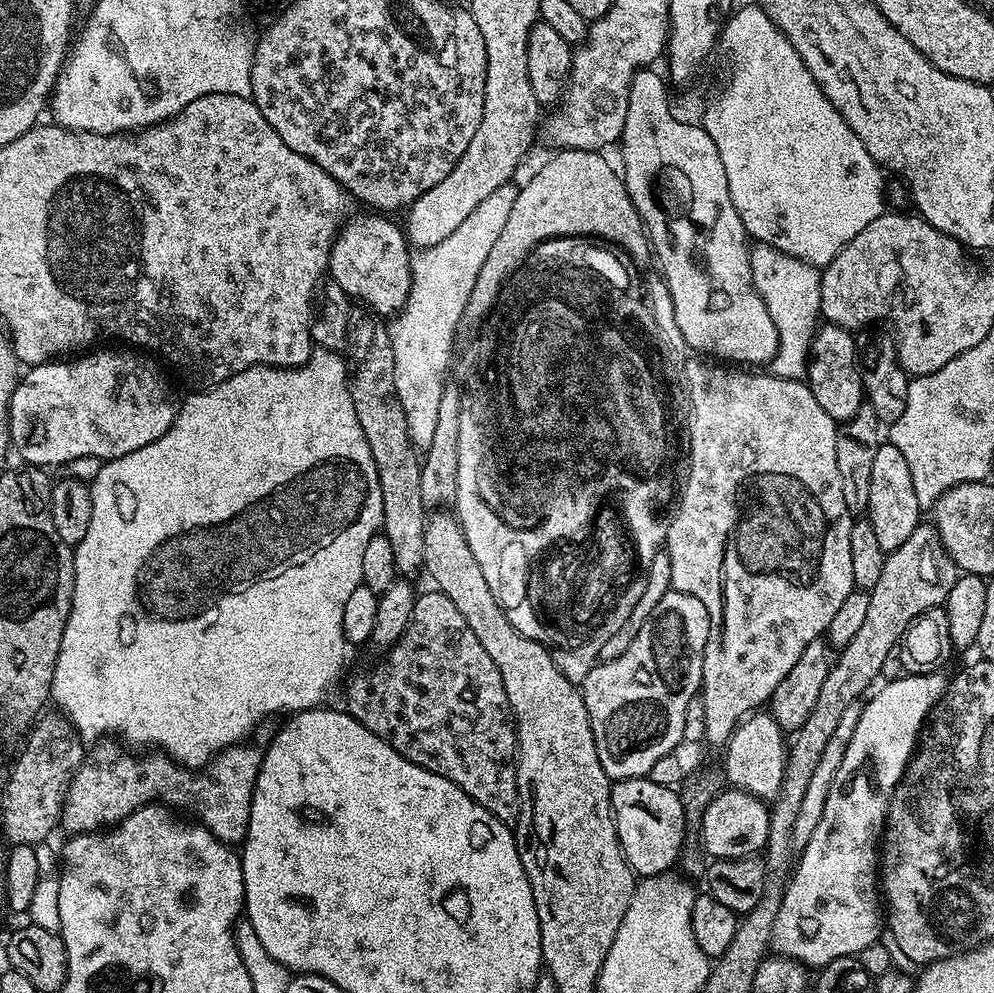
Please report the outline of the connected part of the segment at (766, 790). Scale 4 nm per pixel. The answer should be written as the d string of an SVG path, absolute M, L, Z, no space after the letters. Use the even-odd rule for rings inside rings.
M764 710L749 715L732 733L726 751L722 772L727 783L733 789L748 792L762 801L772 801L782 786L784 767L788 761L786 733L775 717Z

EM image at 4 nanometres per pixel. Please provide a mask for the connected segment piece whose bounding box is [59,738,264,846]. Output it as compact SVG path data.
M108 738L97 743L96 748L87 753L80 761L80 767L72 774L72 781L68 783L68 793L64 795L64 809L60 815L59 827L65 828L65 833L79 834L82 832L99 832L109 826L115 826L124 820L134 810L143 804L163 802L173 809L185 808L193 812L195 819L208 828L216 837L229 846L236 846L243 841L248 833L250 820L250 802L254 794L254 786L258 778L260 763L264 757L263 751L252 742L241 742L231 748L223 748L217 756L212 757L209 764L203 768L190 769L174 760L169 760L163 754L156 756L131 756L128 752L120 752L121 745L115 739Z

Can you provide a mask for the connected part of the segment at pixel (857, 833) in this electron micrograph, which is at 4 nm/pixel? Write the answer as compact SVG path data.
M940 670L905 674L896 681L881 683L881 688L863 701L864 709L858 718L858 726L854 726L854 738L850 738L850 746L846 746L846 754L842 758L842 766L838 766L834 774L834 782L830 782L830 794L826 794L826 807L822 809L822 822L818 822L814 834L810 834L810 842L806 842L799 853L794 871L787 881L782 906L774 920L770 945L773 953L789 956L809 969L819 970L834 962L834 958L859 957L862 950L879 941L882 933L882 892L878 887L878 849L882 844L884 819L888 817L888 804L904 776L908 759L916 751L918 737L937 701L948 691L949 681L946 676L944 680L944 674Z

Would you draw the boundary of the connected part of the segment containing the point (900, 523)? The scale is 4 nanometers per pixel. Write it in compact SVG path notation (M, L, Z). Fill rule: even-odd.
M884 443L874 458L874 466L870 473L870 502L866 519L874 526L874 535L878 537L884 553L898 550L910 534L922 523L922 509L914 494L914 481L910 478L910 465L902 458L902 450L898 446Z

